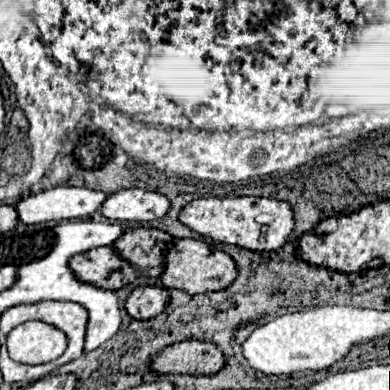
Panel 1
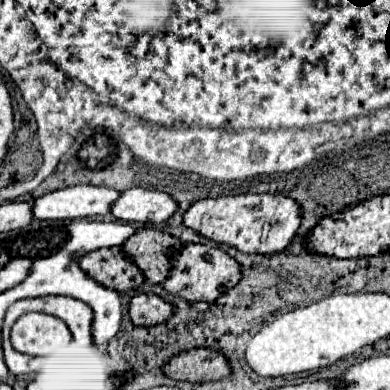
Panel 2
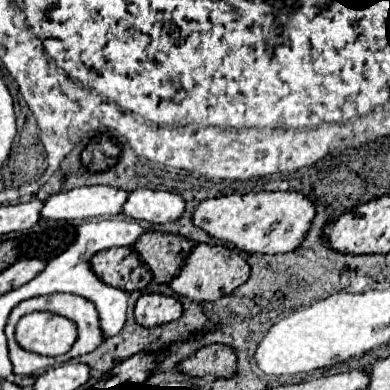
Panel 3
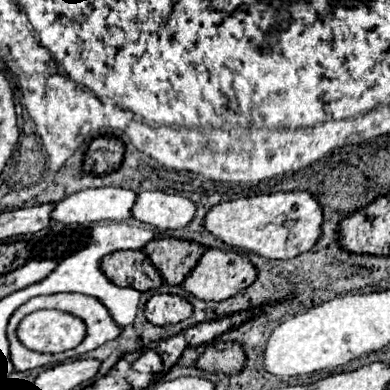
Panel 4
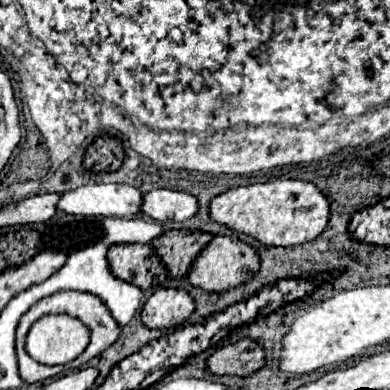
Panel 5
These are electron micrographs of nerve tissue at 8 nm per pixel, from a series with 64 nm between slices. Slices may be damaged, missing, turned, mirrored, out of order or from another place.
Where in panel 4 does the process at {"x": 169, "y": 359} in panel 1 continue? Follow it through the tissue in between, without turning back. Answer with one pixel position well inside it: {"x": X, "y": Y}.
{"x": 221, "y": 358}

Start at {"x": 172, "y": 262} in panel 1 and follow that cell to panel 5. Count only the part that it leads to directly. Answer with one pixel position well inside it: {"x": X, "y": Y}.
{"x": 224, "y": 263}

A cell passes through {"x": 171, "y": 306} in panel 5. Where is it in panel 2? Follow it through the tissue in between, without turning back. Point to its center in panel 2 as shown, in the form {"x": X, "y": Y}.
{"x": 146, "y": 309}

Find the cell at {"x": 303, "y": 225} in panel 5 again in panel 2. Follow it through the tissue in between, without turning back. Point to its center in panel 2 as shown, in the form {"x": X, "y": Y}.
{"x": 257, "y": 224}

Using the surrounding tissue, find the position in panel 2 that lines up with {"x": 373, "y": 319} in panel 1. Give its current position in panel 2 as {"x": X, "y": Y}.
{"x": 376, "y": 309}

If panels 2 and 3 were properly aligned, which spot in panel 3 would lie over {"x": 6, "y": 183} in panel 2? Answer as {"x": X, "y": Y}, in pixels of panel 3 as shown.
{"x": 6, "y": 183}

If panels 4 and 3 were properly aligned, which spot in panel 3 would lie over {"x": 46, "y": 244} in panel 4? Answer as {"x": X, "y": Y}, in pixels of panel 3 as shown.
{"x": 44, "y": 241}

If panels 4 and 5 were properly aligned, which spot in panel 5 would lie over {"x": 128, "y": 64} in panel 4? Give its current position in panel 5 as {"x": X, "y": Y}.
{"x": 130, "y": 68}

